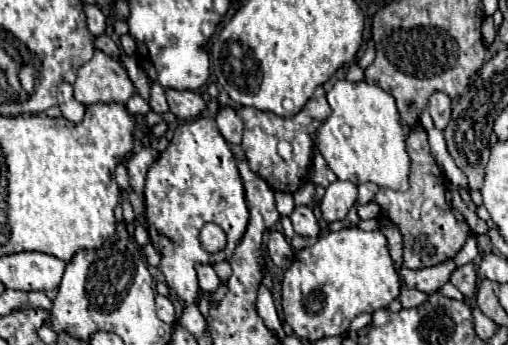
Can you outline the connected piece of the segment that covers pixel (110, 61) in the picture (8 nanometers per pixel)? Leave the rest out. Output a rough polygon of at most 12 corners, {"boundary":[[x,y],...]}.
{"boundary":[[96,50],[78,68],[74,98],[126,104],[136,94],[124,66]]}

